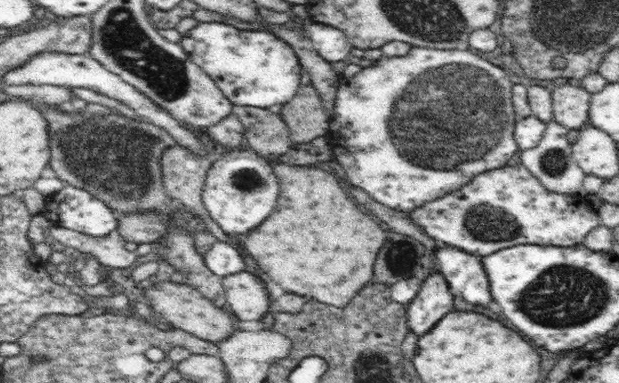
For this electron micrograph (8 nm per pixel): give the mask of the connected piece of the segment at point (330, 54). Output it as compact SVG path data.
M312 22L304 29L308 32L314 49L328 62L340 62L354 52L353 46L348 42L348 37L342 34L339 28Z

